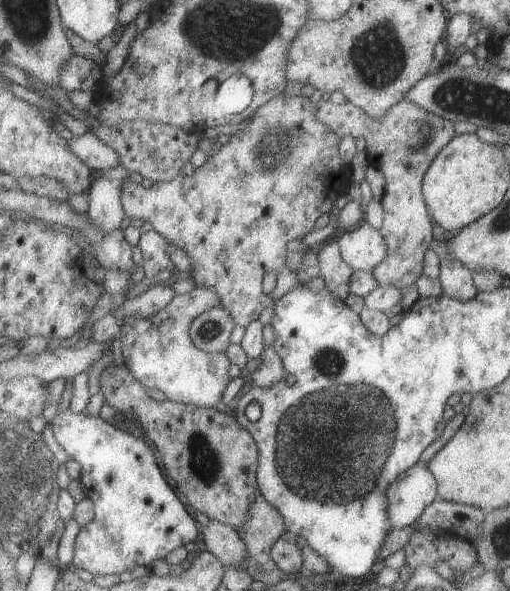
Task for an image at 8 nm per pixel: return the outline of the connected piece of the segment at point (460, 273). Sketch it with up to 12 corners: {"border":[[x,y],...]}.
{"border":[[445,241],[433,248],[443,295],[474,299],[470,269],[450,255]]}

